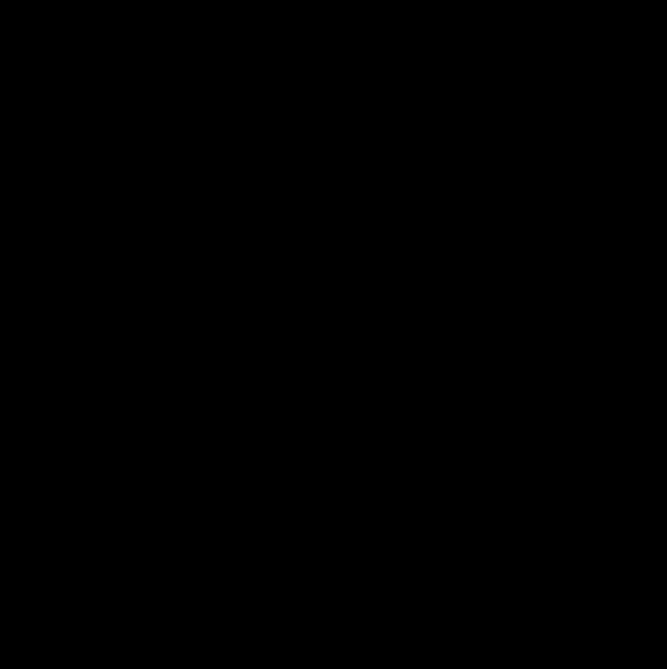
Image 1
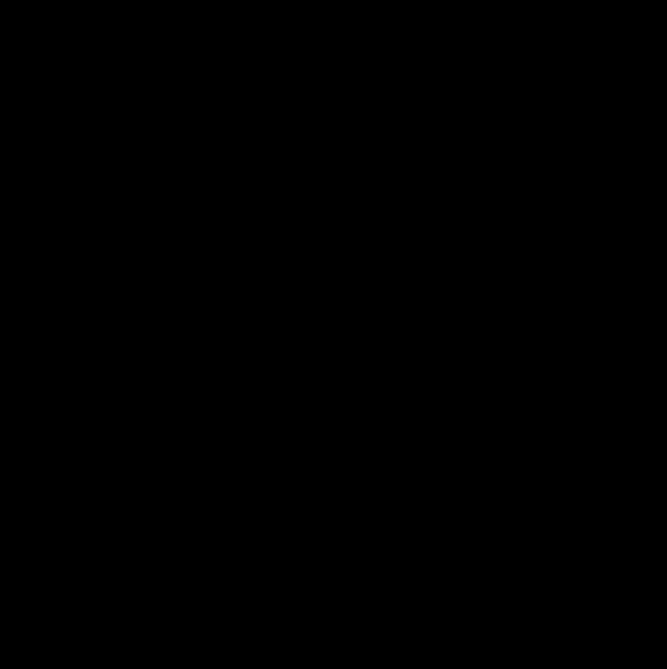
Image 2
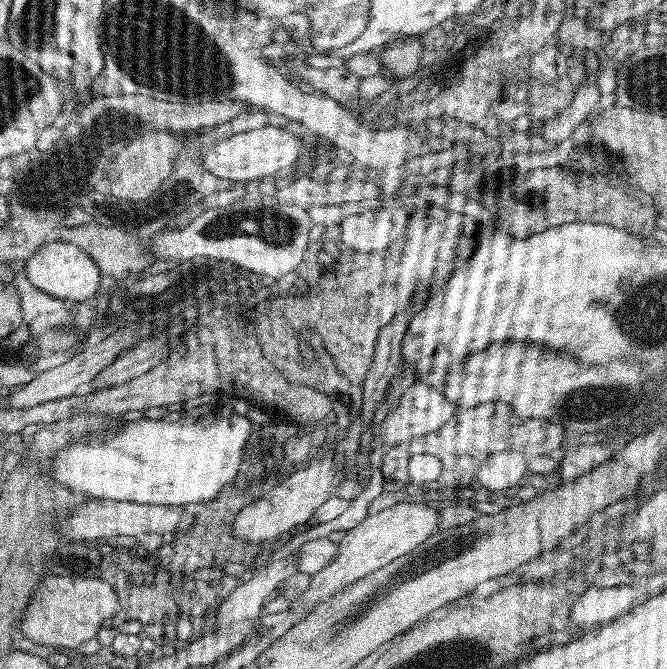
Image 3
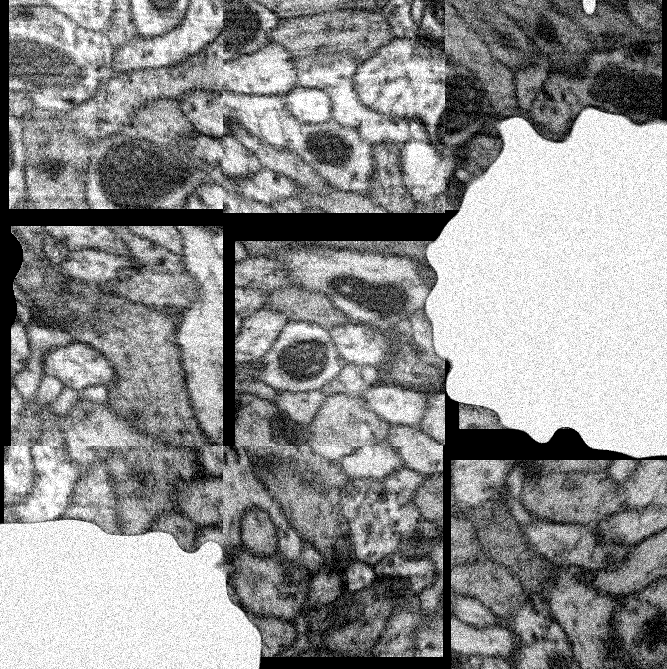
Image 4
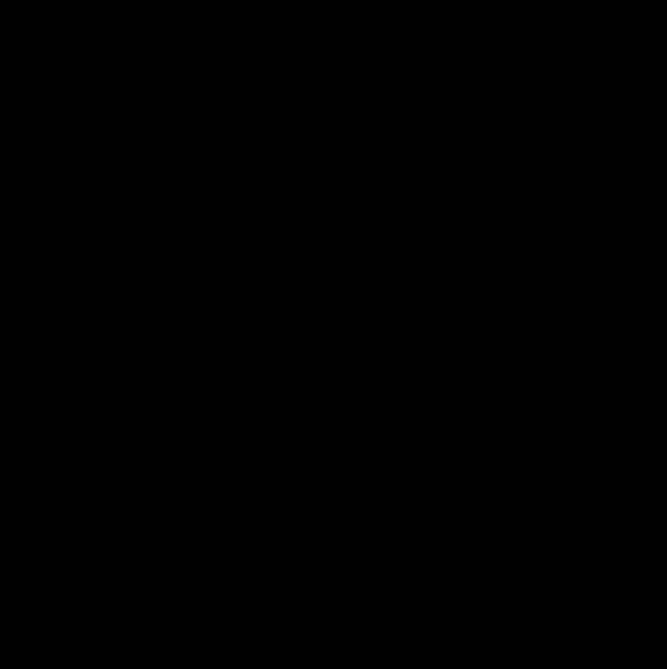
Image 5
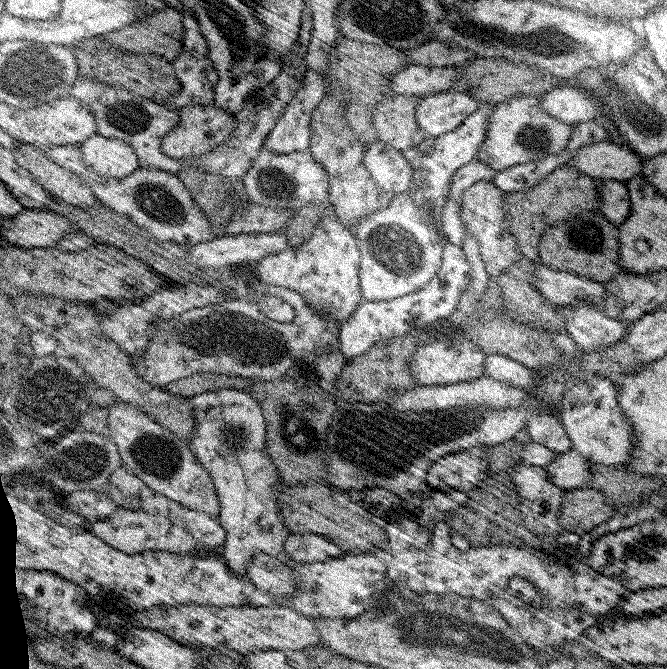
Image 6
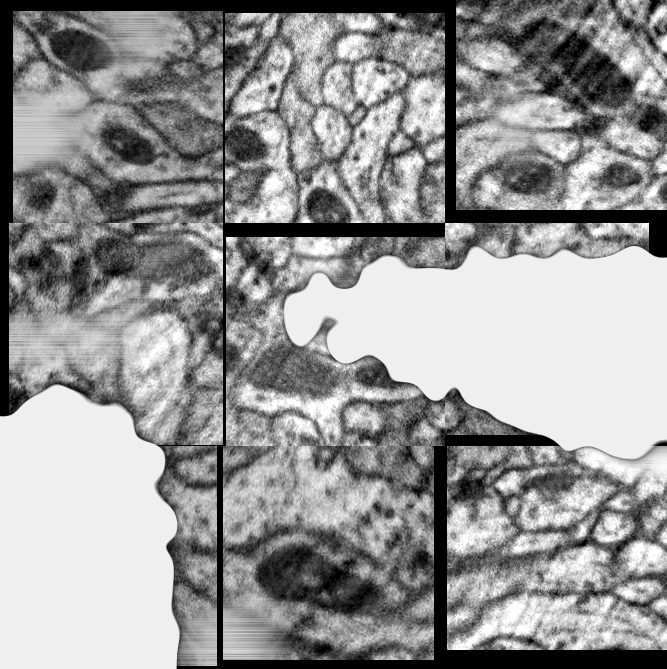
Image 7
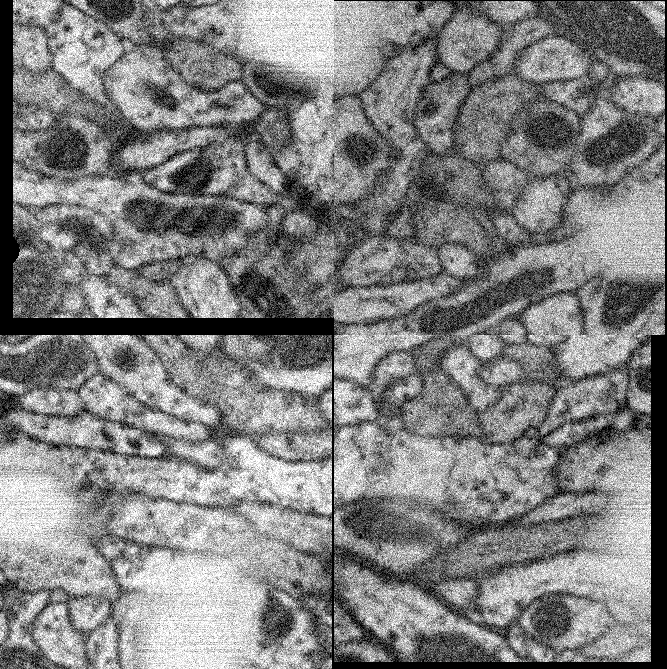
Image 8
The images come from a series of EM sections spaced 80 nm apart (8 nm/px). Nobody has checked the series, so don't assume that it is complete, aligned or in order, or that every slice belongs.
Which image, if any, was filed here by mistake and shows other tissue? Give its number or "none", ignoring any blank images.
3

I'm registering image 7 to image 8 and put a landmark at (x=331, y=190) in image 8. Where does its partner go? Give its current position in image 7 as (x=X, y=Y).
(x=281, y=256)

